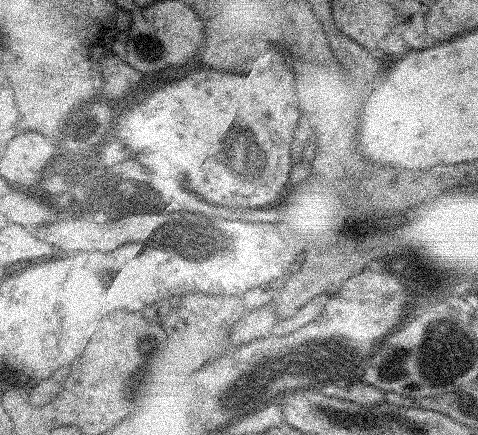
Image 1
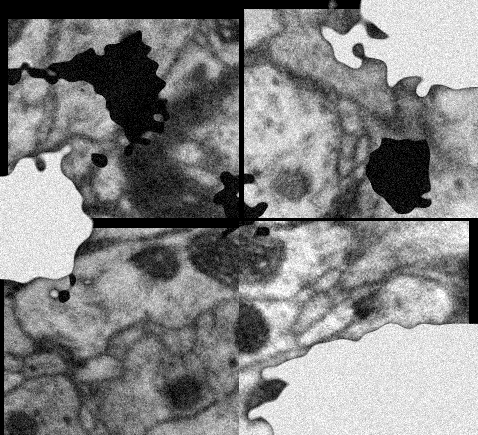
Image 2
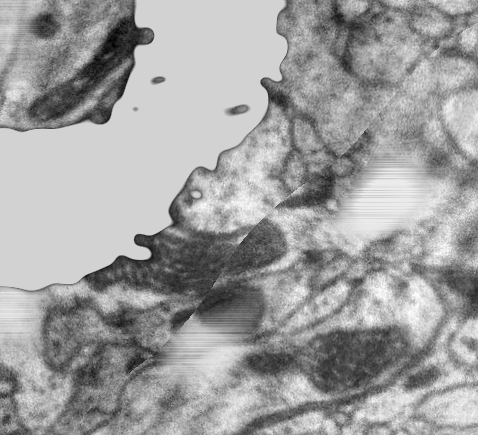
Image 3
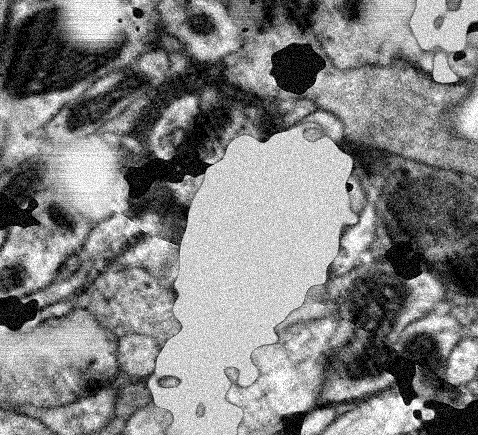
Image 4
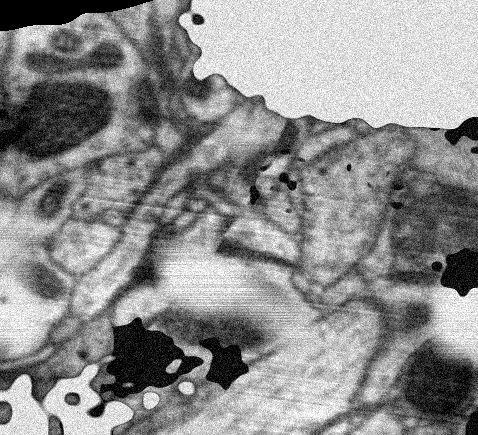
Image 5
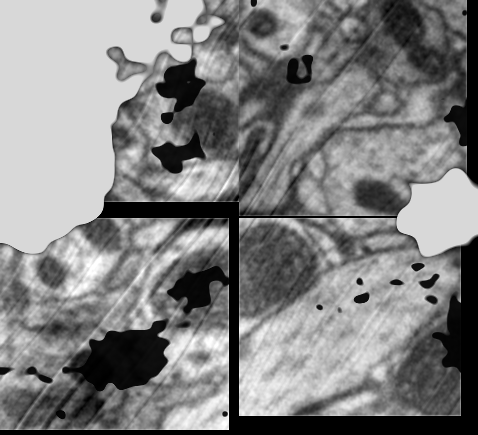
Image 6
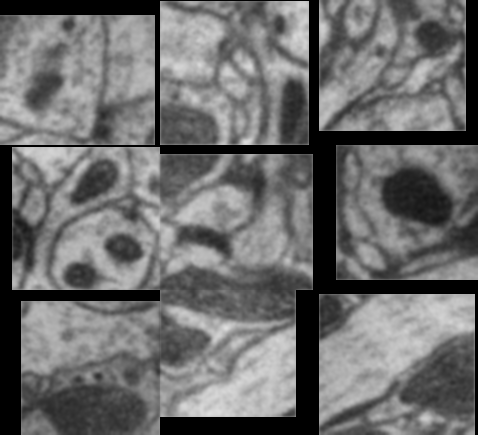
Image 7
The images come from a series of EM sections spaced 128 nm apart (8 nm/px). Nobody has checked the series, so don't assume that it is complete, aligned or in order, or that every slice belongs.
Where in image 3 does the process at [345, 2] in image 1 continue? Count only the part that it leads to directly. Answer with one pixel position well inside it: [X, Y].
[382, 44]

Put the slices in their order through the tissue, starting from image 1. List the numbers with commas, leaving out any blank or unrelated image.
1, 2, 3, 4, 5, 6, 7

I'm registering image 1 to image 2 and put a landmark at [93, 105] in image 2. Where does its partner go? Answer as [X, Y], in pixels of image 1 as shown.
[45, 116]

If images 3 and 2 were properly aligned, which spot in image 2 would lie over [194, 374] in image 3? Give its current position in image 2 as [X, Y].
[228, 419]

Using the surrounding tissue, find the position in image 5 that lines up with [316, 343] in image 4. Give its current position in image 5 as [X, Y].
[311, 357]

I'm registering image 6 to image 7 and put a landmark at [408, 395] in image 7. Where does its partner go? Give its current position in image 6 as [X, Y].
[381, 396]

